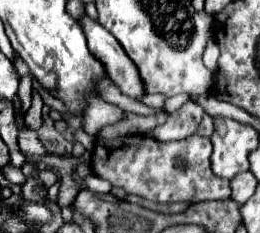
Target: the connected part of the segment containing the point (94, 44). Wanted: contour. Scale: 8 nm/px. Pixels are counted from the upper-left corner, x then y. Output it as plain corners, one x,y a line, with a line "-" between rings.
89,16
81,18
87,44
91,54
99,58
109,74
109,78
115,82
115,86
129,98
141,100
147,92
143,90
143,82
139,78
139,72
135,64
127,58
127,52
119,46
119,42
99,24
89,20

